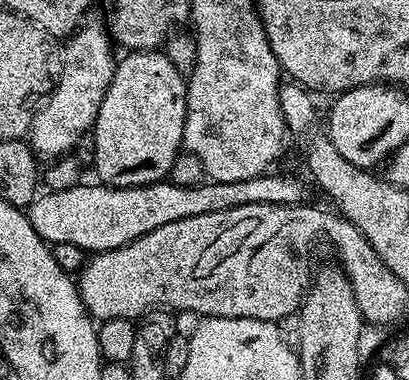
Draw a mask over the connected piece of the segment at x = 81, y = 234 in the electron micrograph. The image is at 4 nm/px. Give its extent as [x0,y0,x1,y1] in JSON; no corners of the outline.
[26,172,304,254]

